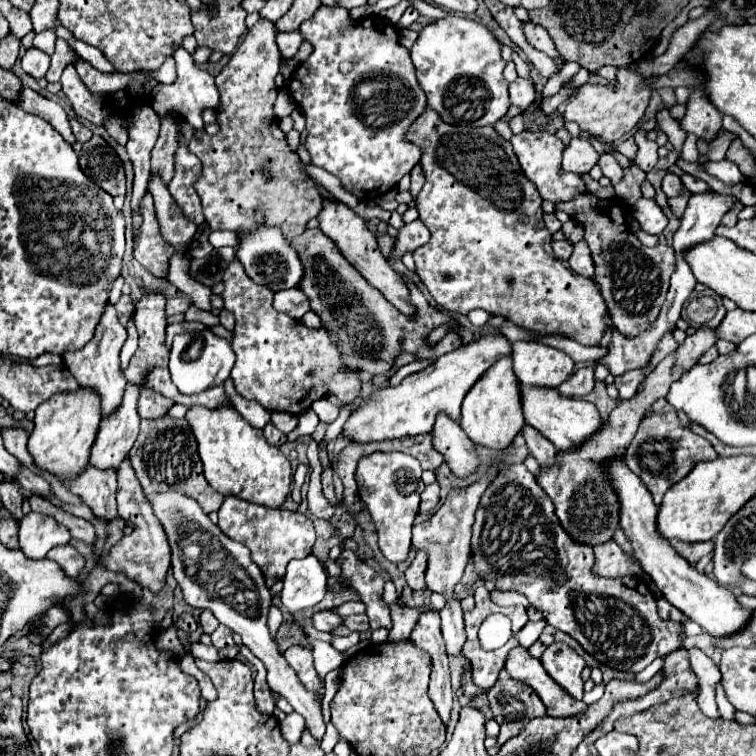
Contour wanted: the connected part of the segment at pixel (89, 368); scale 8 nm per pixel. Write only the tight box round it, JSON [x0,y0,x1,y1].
[63,303,127,415]

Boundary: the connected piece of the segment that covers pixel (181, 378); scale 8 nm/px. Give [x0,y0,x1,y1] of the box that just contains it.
[169,329,235,395]

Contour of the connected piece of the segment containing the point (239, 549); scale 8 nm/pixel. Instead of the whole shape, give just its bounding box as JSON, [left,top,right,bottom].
[147,493,325,741]

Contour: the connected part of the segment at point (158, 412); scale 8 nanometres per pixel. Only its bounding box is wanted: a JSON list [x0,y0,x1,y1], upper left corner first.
[139,389,173,419]

